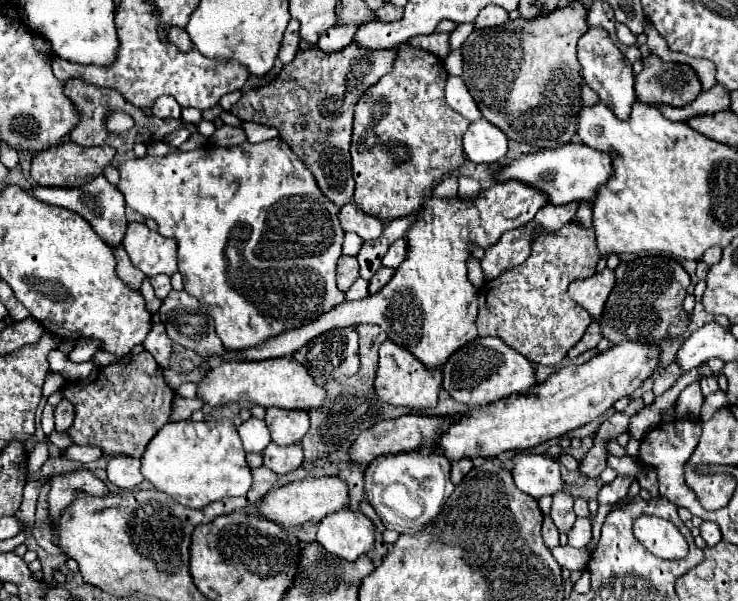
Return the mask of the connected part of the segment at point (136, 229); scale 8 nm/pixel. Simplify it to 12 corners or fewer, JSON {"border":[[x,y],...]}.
{"border":[[128,222],[122,246],[146,276],[178,270],[176,242]]}

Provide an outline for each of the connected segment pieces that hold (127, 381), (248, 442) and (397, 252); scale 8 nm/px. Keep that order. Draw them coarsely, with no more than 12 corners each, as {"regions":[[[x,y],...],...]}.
{"regions":[[[150,352],[68,382],[68,434],[142,458],[176,392]],[[254,416],[238,426],[246,452],[262,452],[270,444],[264,420]],[[400,238],[382,258],[382,266],[398,268],[406,258],[406,240]]]}

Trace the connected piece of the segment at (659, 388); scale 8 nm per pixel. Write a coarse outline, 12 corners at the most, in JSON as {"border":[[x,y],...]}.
{"border":[[670,364],[654,378],[654,396],[664,394],[678,378],[678,364]]}

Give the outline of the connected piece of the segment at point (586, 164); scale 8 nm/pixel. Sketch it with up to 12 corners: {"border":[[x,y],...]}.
{"border":[[584,144],[522,154],[496,182],[526,182],[550,204],[592,200],[612,176]]}

